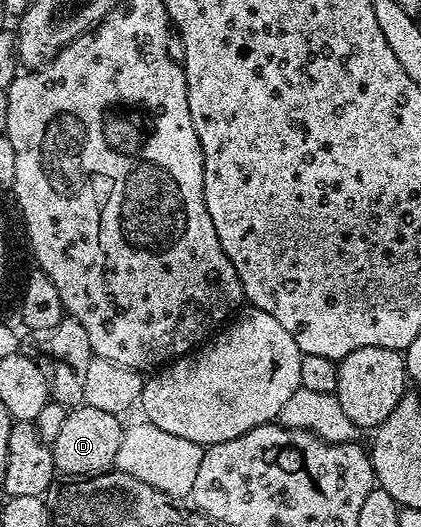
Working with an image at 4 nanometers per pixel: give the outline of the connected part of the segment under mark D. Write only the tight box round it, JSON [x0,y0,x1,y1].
[50,403,124,479]

